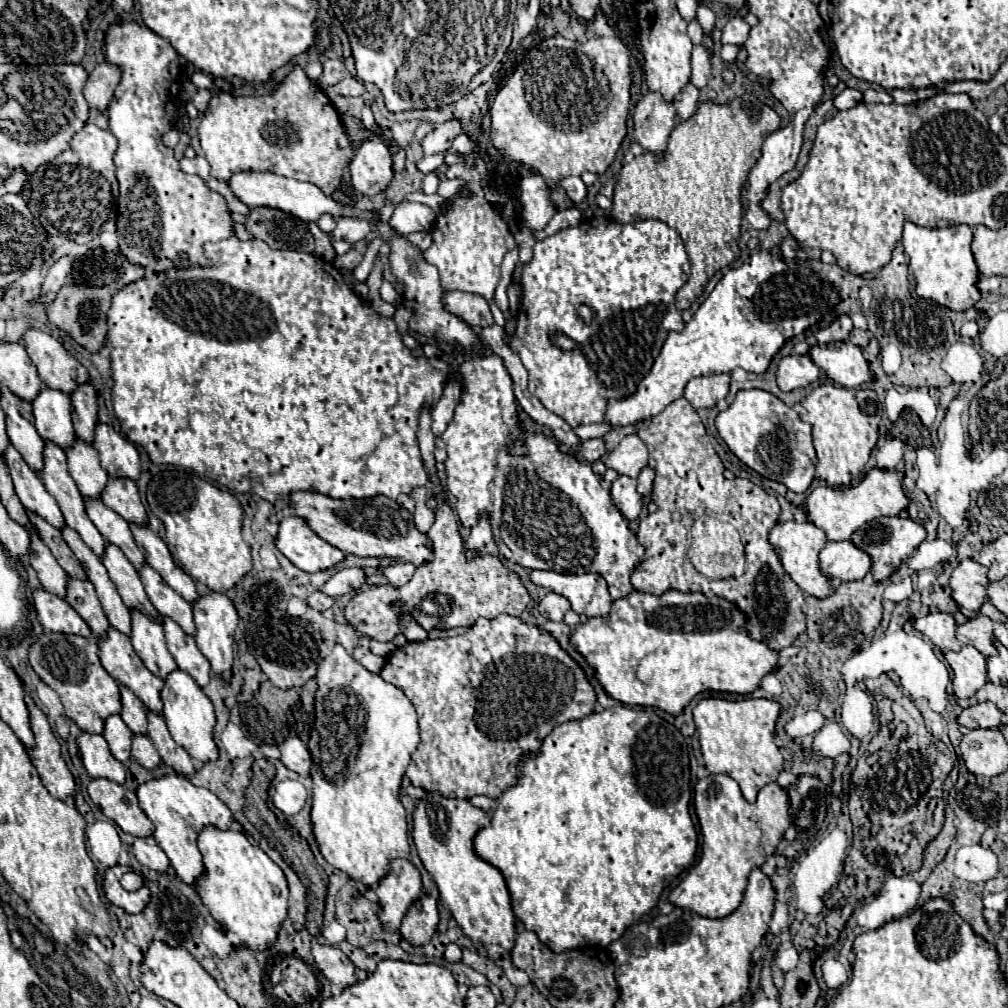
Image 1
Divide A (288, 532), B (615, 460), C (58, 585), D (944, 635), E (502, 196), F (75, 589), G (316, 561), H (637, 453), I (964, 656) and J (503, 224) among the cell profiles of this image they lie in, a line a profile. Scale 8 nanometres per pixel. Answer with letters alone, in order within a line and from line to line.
A G
B H
C
D
E J
F
I

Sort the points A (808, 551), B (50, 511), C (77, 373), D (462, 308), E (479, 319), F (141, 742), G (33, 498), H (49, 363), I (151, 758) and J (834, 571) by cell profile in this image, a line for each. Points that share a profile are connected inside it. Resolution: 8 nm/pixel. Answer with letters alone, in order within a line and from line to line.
A
B G
C H
D E
F I
J

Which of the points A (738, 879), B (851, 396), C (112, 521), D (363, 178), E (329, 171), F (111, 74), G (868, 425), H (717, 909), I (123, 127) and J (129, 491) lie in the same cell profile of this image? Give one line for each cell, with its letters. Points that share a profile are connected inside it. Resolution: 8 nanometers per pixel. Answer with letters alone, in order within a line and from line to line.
A H
B G
C
D
E
F
I
J

